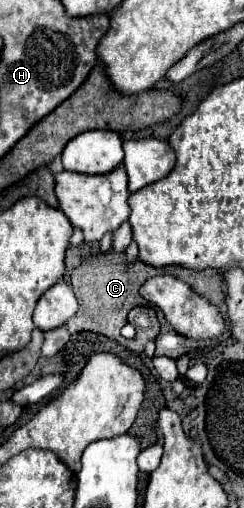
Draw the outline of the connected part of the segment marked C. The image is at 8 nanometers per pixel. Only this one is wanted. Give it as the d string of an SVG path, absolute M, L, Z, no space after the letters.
M117 252L97 254L89 258L71 274L71 286L79 300L79 310L67 322L67 326L71 328L71 332L101 332L103 336L109 336L111 340L127 348L127 340L121 336L121 328L127 324L127 314L131 306L147 304L139 296L139 286L155 274L159 274L159 270L143 264L141 260L137 260L133 266L127 266L125 254L117 254Z

